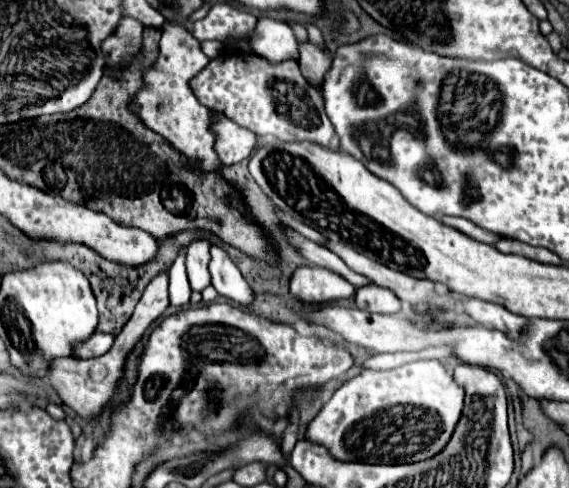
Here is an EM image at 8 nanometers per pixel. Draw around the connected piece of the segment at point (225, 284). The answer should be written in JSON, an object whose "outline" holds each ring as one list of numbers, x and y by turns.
{"outline":[[211,245,209,273,211,273,211,285,217,289,219,295,225,295,239,305,247,305,253,301,251,287,247,285,237,265,231,261,231,257,219,245]]}

